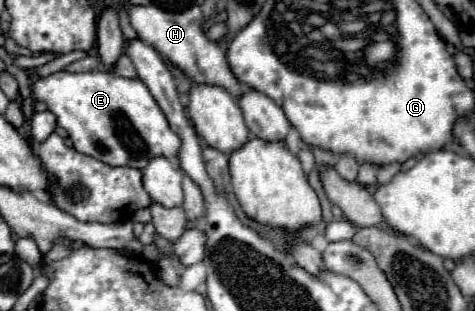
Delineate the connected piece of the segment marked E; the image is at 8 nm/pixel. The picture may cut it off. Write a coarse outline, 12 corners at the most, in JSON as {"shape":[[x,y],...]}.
{"shape":[[60,70],[32,84],[78,152],[172,158],[180,138],[140,78]]}

